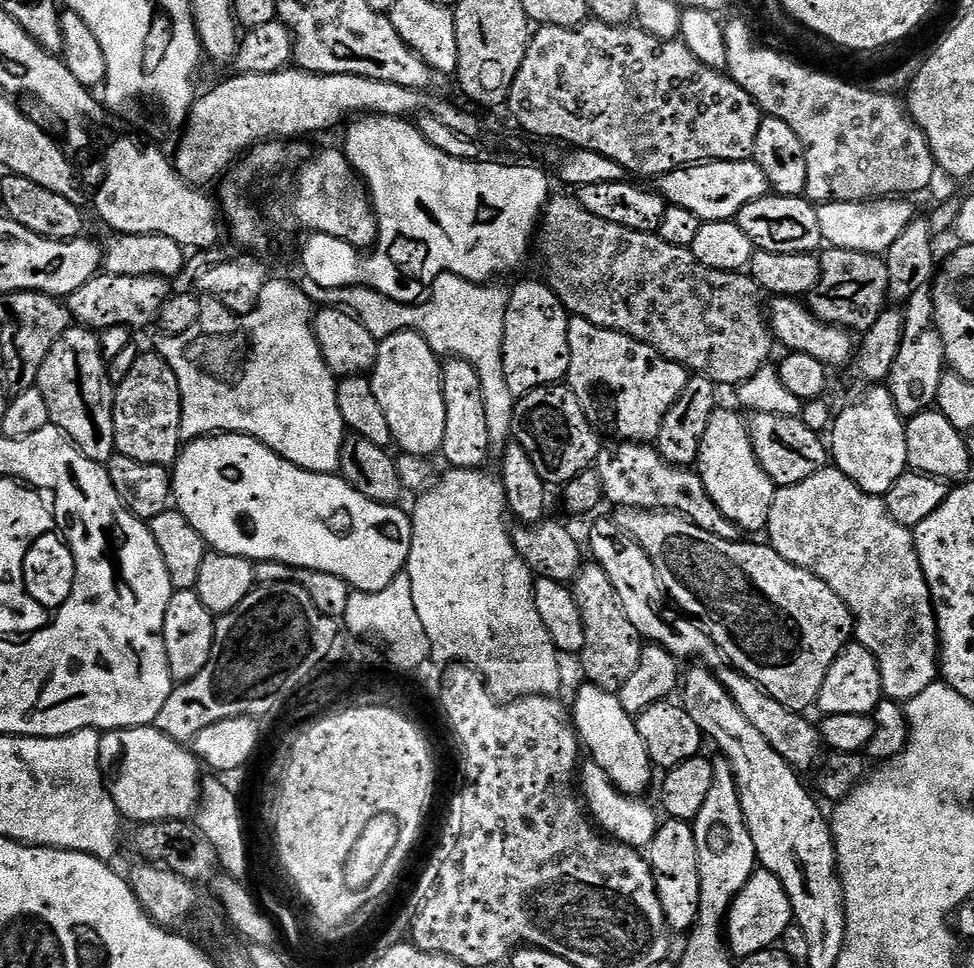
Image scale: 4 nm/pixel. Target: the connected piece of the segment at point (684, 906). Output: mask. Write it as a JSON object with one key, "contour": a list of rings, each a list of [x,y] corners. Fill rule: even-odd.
{"contour":[[[665,819],[656,829],[656,837],[652,839],[646,852],[646,859],[652,866],[652,877],[656,880],[658,902],[662,902],[662,914],[666,918],[669,929],[673,933],[687,933],[695,924],[700,909],[700,871],[698,870],[698,842],[694,838],[692,824],[686,820]]]}

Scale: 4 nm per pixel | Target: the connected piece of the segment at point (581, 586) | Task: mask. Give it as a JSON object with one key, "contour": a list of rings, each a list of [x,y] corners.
{"contour":[[[585,563],[571,589],[578,610],[582,612],[582,626],[586,626],[586,646],[578,653],[583,679],[602,690],[618,694],[638,667],[638,658],[642,658],[646,647],[645,641],[634,622],[626,618],[626,610],[614,590],[614,582],[610,582],[610,574],[606,574],[600,564]]]}

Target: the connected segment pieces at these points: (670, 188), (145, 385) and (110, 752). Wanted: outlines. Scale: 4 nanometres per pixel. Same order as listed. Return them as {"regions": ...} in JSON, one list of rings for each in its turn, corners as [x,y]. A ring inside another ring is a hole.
{"regions":[[[[709,160],[707,164],[690,164],[659,177],[658,191],[669,204],[683,206],[690,214],[698,214],[701,222],[735,221],[737,214],[750,202],[769,195],[766,174],[755,160]]],[[[154,350],[139,353],[128,376],[115,387],[115,448],[119,455],[136,462],[171,467],[179,456],[181,438],[181,388],[168,360]]],[[[155,726],[108,730],[102,736],[104,779],[125,821],[188,820],[200,802],[201,761]]]]}

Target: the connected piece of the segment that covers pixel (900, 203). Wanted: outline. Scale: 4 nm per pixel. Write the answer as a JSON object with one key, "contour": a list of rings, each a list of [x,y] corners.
{"contour":[[[889,198],[887,200],[863,200],[861,204],[854,202],[842,202],[841,200],[830,200],[816,204],[816,213],[818,214],[818,227],[822,229],[822,238],[824,244],[841,248],[842,250],[858,250],[859,252],[871,252],[873,254],[887,253],[890,246],[894,246],[902,230],[910,226],[914,219],[914,212],[907,199]]]}

